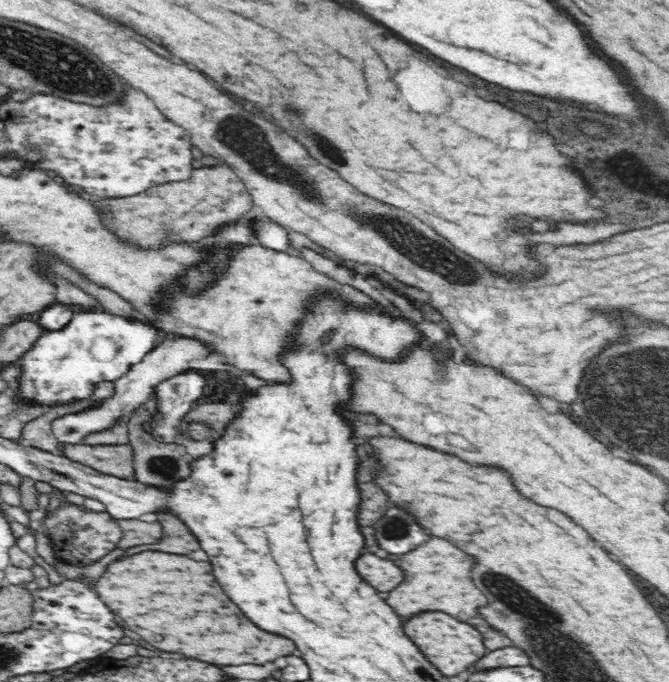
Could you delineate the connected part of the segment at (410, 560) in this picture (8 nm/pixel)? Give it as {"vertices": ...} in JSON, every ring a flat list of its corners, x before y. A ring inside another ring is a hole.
{"vertices":[[430,538,426,544,414,548,408,554,402,554,400,568,406,570,406,580,388,594,386,602,400,614,400,616,414,616,418,612,440,610,456,620,468,622,468,618,478,616,478,608,486,606,484,594,472,584,472,566,474,558,466,556,454,544,442,538]]}

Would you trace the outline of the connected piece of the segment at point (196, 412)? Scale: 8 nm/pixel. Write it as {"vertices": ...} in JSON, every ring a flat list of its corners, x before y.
{"vertices":[[201,404,194,405,188,414,184,415,183,421,188,424,194,422,196,424,205,424,214,430,214,440,218,436,224,436,224,428,226,424,236,418,238,410,236,406,228,406,228,404]]}

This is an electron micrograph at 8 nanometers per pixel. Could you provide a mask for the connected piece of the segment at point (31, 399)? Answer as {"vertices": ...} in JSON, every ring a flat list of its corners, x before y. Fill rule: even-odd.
{"vertices":[[75,312,64,328,40,336,18,360,22,367,18,399,47,408,92,398,96,384,124,376,154,348,158,336,158,328,142,320,126,320,106,312]]}

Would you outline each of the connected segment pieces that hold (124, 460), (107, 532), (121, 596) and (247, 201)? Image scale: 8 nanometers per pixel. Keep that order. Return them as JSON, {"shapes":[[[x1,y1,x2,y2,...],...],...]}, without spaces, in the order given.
{"shapes":[[[63,444,64,455,74,462,80,462,98,472,132,479,133,455,129,444,89,446,87,444]],[[67,501,61,503,49,518,44,518,41,530,49,532,52,550,58,560,74,566,88,566,116,548,122,538,118,521,105,512,92,512]],[[148,550,112,562,106,568,106,572,94,580,93,589,106,606,126,622,130,630,134,630,136,634,140,634,142,640,164,652,180,652,188,658,196,658,216,666,240,666,240,664,262,666,280,656,290,656,296,650,292,640,270,632,262,632,258,626,246,620,246,616,240,614,240,608,234,602,230,602,230,598,222,592,208,562,196,562,190,560,188,556]],[[219,164,214,168,196,168,191,172,190,179,184,181,173,181,160,186,150,187,148,192,144,191,138,196,128,196,128,198,106,198,106,200,96,200,98,208,108,208,102,212,102,222,114,232,120,240,126,240,138,248,160,248,166,242,198,242,206,236,210,236,218,227,226,224,236,224,244,214,252,208,253,200,247,191,243,181,238,178,232,169,226,165]]]}

